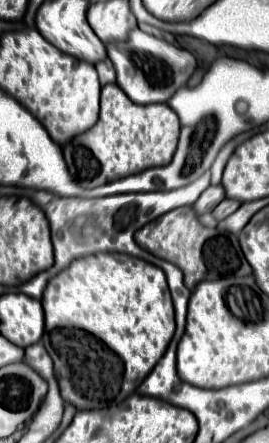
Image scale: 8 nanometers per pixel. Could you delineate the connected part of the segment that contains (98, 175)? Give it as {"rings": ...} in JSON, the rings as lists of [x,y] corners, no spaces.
{"rings":[[[119,85],[101,89],[101,115],[93,129],[77,135],[63,147],[71,177],[85,189],[93,189],[151,167],[169,165],[179,141],[179,117],[167,103],[137,105]]]}

